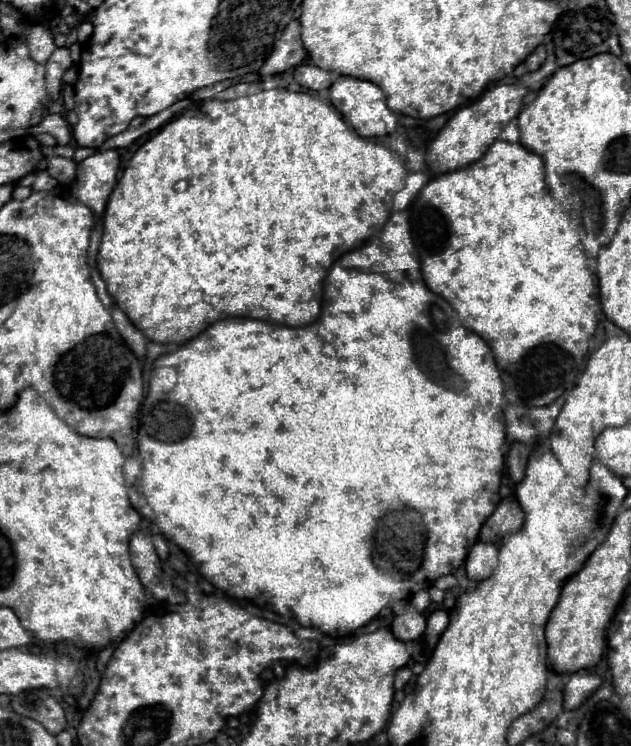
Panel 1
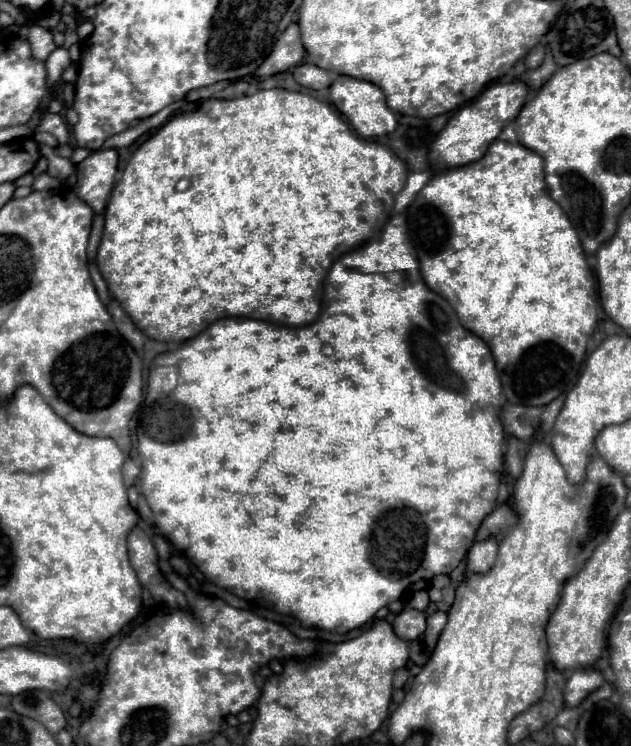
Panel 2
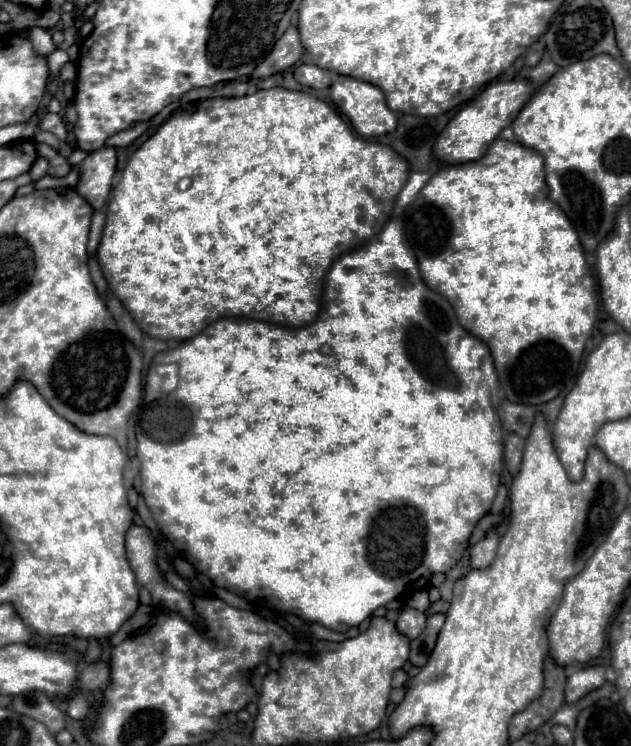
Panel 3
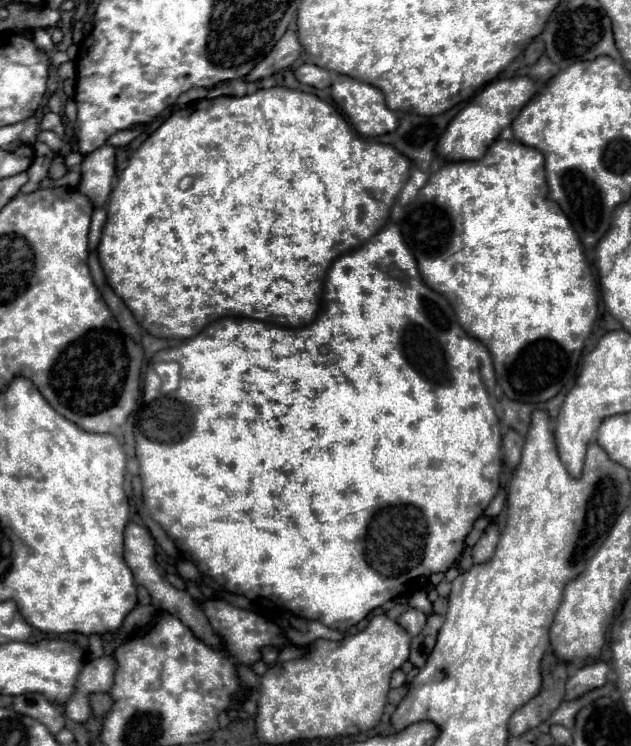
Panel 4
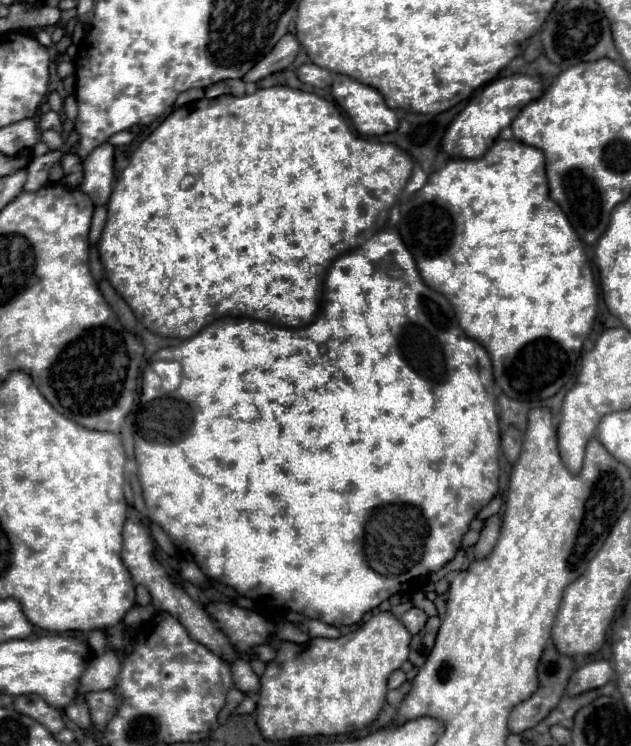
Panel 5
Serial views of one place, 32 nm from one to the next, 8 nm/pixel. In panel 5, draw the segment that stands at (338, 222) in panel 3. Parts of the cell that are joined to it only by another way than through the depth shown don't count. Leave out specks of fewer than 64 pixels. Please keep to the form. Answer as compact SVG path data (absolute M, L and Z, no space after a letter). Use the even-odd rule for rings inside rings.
M283 70L282 72L277 72L272 74L272 76L266 77L258 83L249 84L244 82L244 88L246 92L242 96L218 96L218 98L204 98L197 100L195 102L188 103L184 106L175 108L170 116L166 116L162 120L162 124L150 132L142 144L136 148L136 152L132 154L130 158L130 164L126 166L126 170L122 172L122 176L118 178L116 186L114 186L114 192L110 196L110 202L108 202L108 220L106 220L106 226L102 230L102 235L100 238L100 244L98 244L98 250L100 250L100 260L102 266L104 266L104 274L106 278L110 280L110 284L116 288L116 292L130 304L130 308L134 310L136 318L148 328L152 330L154 334L160 334L160 336L176 336L176 338L190 338L194 334L198 334L212 318L218 318L218 316L240 316L240 314L246 314L248 318L252 320L260 320L260 322L268 322L268 324L274 324L274 326L284 326L284 328L300 328L300 326L308 326L314 316L316 316L316 310L318 310L318 296L322 292L322 286L324 286L324 280L326 280L326 272L328 268L332 266L332 260L336 260L340 254L344 252L350 252L354 248L358 248L360 244L364 244L370 236L382 232L386 226L382 226L382 218L386 216L386 222L388 222L388 216L390 216L390 210L392 206L398 202L410 174L412 174L412 166L414 166L414 158L400 150L396 144L383 143L376 140L368 140L368 138L358 138L350 132L344 116L338 109L338 107L320 96L316 96L315 93L306 92L301 89L301 82L298 80L295 71L293 70ZM274 78L274 82L266 84L266 80ZM235 97L235 98L234 98ZM366 200L374 200L376 204L374 206L366 206L368 202Z

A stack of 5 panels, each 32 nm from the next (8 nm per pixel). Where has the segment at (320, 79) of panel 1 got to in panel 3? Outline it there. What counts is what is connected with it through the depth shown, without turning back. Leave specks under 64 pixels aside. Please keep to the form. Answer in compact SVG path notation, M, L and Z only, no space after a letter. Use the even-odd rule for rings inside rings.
M302 64L294 70L294 78L302 84L302 86L310 86L310 88L328 88L332 84L330 72L324 68L318 68L314 64Z

